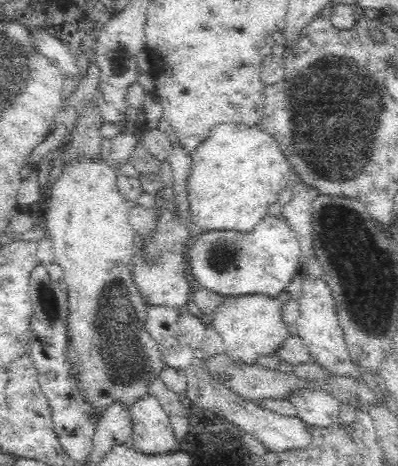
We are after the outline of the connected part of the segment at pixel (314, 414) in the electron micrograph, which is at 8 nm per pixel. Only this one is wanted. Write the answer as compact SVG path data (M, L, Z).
M298 389L288 397L307 426L325 427L347 416L345 407L321 389Z

